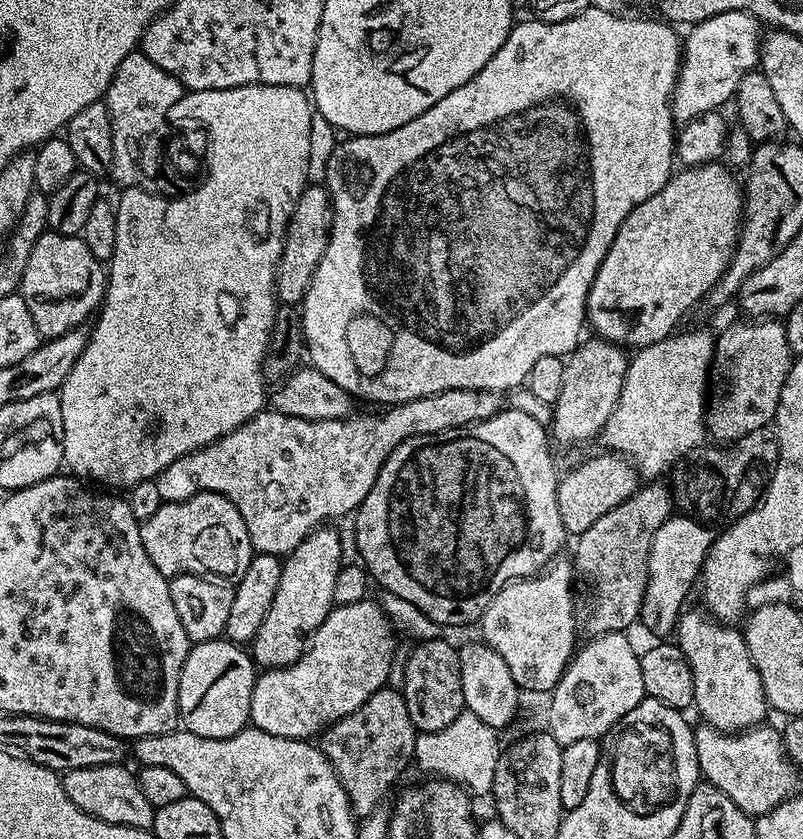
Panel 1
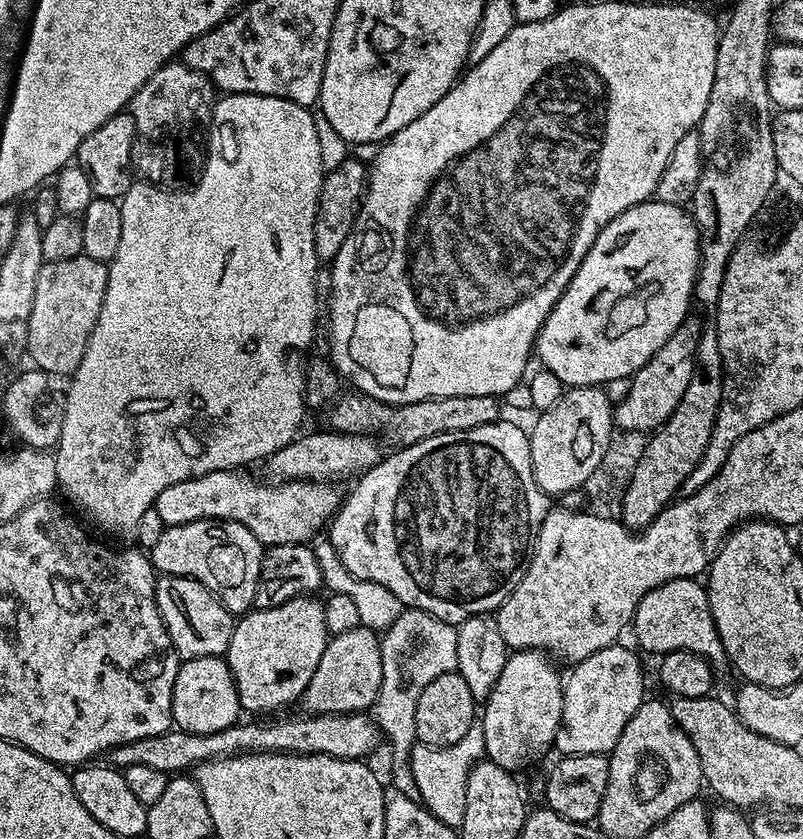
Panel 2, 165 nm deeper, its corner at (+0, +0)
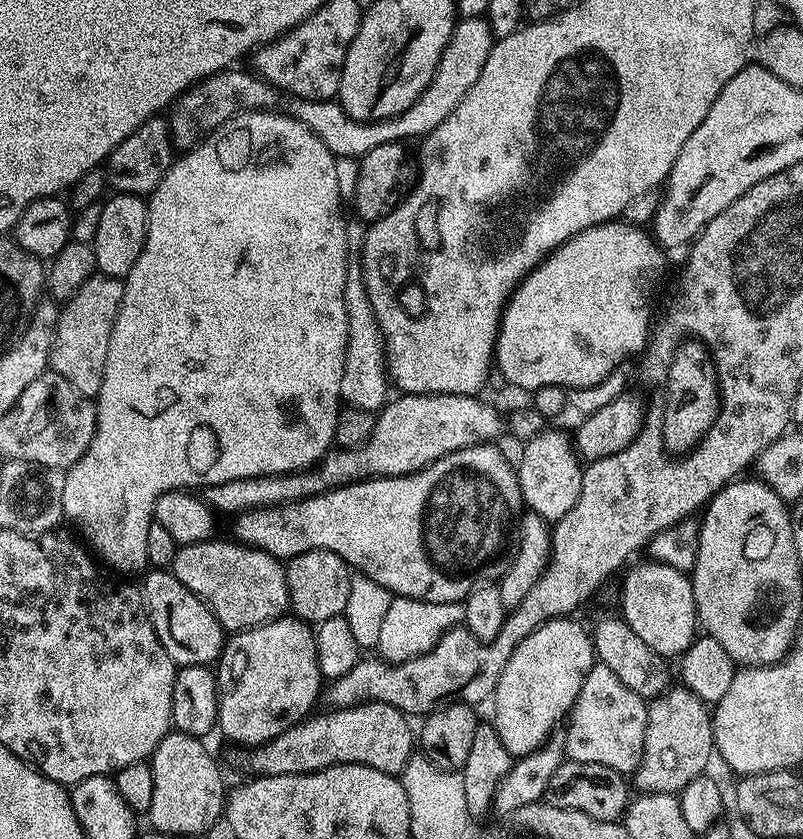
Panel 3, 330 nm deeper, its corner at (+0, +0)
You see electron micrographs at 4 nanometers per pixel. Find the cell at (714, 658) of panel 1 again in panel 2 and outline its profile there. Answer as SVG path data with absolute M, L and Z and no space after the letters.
M699 579L666 582L650 590L642 602L638 602L630 628L631 631L636 631L637 642L648 652L663 654L686 650L704 657L713 666L725 663L724 647L710 614L708 589Z

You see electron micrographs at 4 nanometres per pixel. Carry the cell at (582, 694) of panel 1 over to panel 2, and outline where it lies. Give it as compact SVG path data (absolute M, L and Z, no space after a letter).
M617 642L590 654L590 658L575 664L563 681L561 722L554 743L560 756L611 754L618 738L622 738L622 730L626 730L626 722L644 704L644 668L639 658L622 645Z

